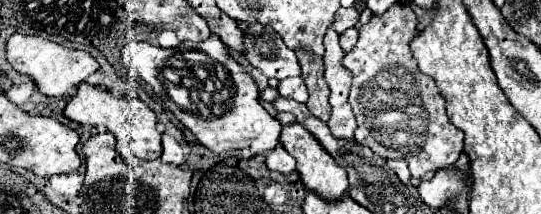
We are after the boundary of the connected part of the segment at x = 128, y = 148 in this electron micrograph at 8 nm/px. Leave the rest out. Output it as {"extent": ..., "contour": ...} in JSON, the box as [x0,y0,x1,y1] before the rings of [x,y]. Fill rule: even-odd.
{"extent":[63,83,161,161],"contour":[[[81,83],[77,95],[69,99],[63,115],[79,125],[105,127],[109,133],[115,135],[117,151],[123,155],[125,161],[131,161],[133,157],[141,161],[153,161],[161,155],[161,133],[155,127],[157,117],[141,99],[113,97],[109,91],[101,91],[99,87]]]}

